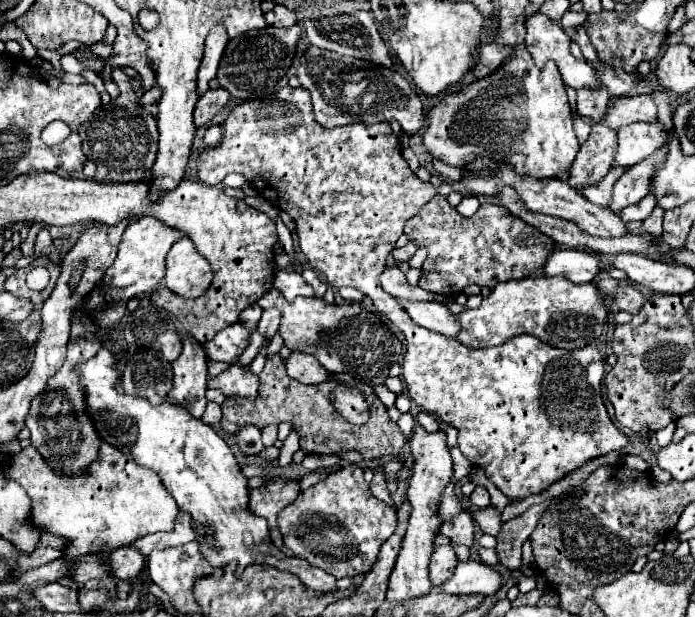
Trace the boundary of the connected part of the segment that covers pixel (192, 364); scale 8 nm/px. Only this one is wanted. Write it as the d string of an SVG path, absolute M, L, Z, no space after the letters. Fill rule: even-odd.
M184 338L184 350L178 360L172 362L174 370L174 386L168 392L168 398L172 404L178 404L186 408L194 418L200 418L204 414L204 408L208 404L206 400L206 356L202 344L198 344L194 338Z

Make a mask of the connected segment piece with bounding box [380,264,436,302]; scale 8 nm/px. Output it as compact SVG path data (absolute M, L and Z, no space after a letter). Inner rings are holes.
M396 264L384 270L384 274L380 276L380 282L382 282L382 288L390 296L400 298L400 300L408 300L408 302L432 302L432 300L436 300L436 296L432 292L422 290L419 286L410 286L406 282L404 272Z

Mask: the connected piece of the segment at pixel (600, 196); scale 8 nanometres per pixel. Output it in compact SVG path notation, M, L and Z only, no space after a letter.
M612 168L604 180L600 180L596 186L590 186L590 188L584 188L580 190L578 194L582 194L584 198L588 198L590 202L598 204L598 206L604 206L608 208L610 200L612 200L612 188L614 188L614 182L626 172L626 168Z

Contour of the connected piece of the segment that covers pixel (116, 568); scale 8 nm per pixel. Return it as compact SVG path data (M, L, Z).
M130 546L118 548L116 552L110 554L108 566L110 566L112 576L116 576L116 578L120 578L120 580L128 580L128 578L138 576L138 572L142 570L142 566L144 566L144 556L140 554L140 550L130 548Z

